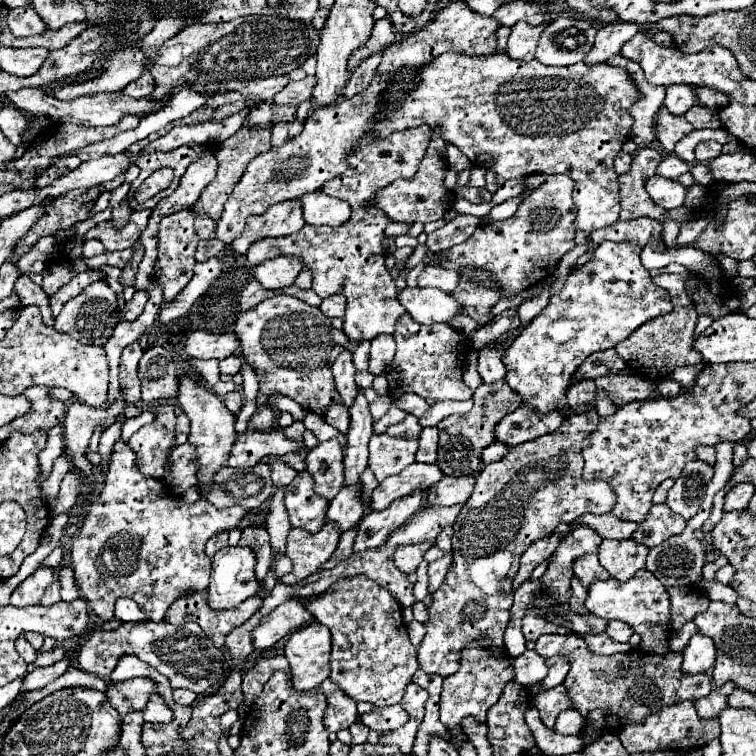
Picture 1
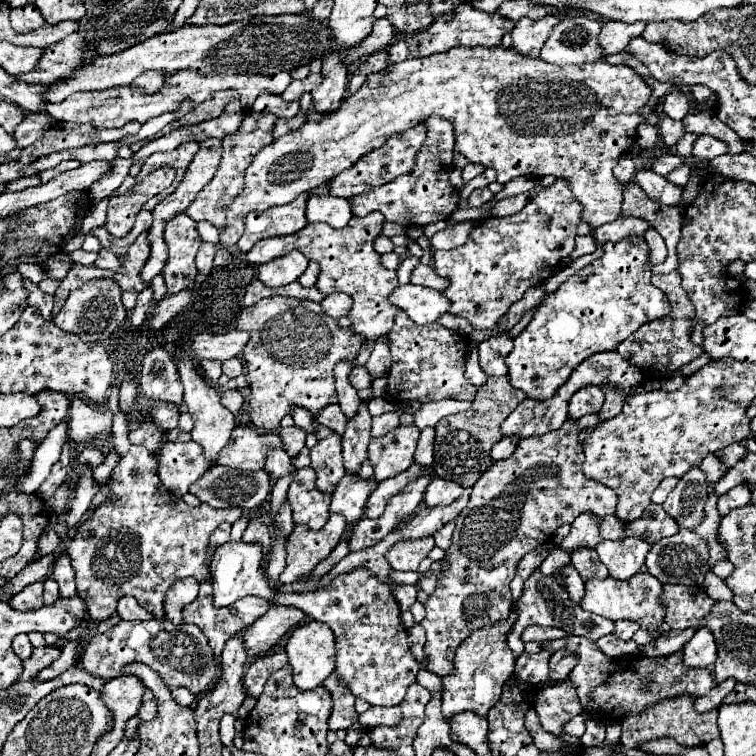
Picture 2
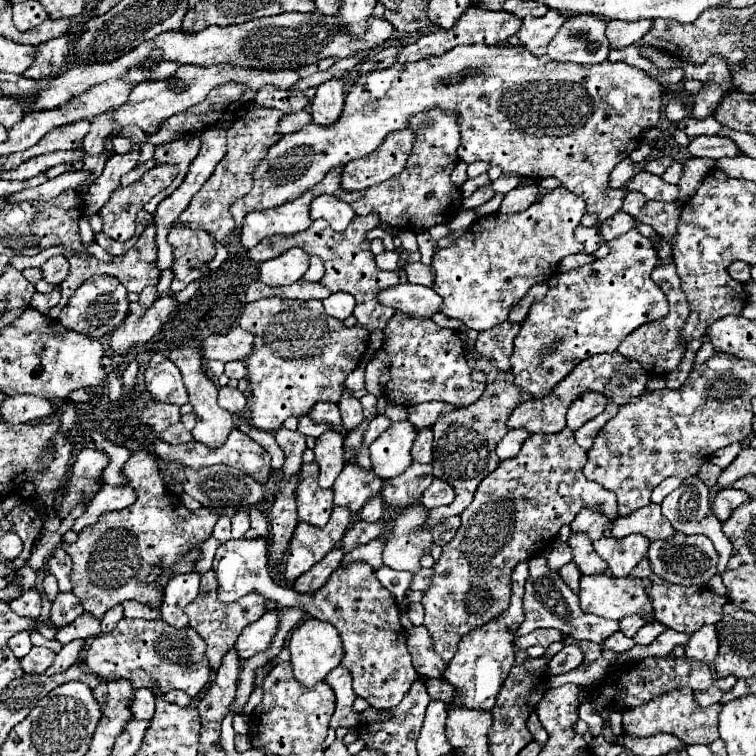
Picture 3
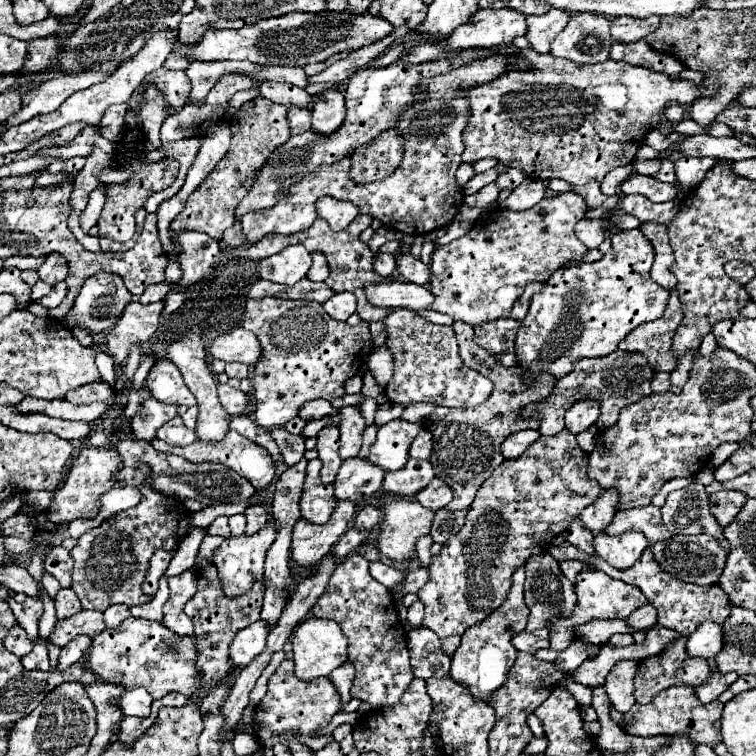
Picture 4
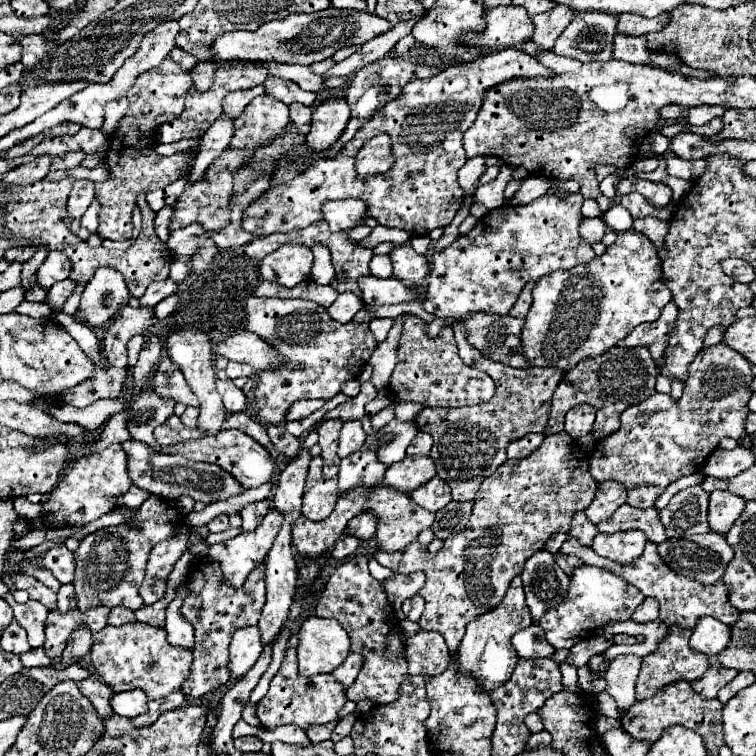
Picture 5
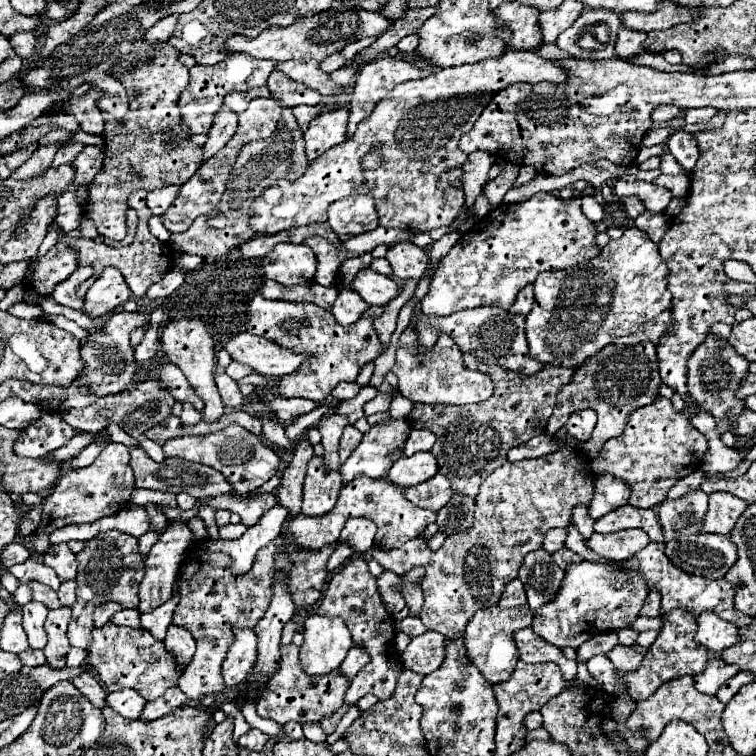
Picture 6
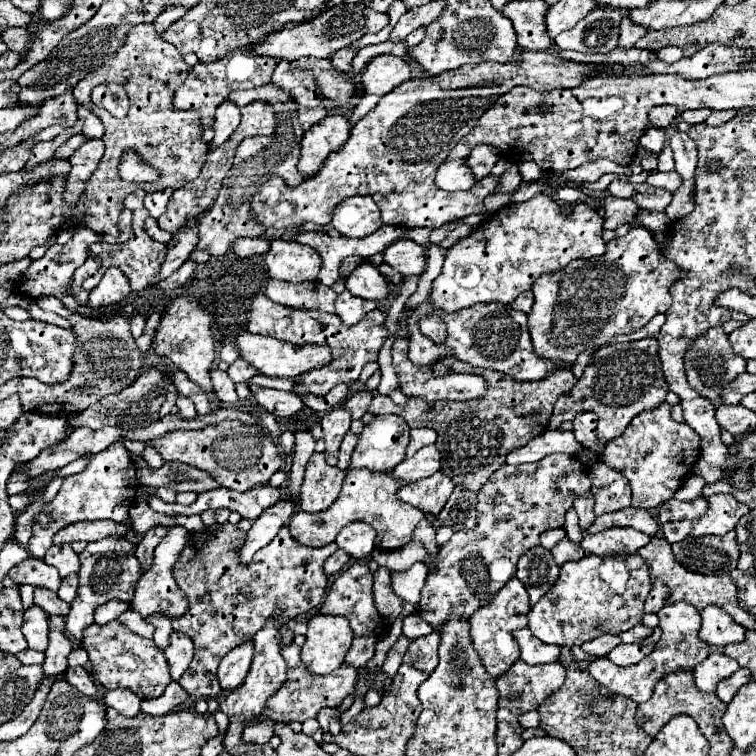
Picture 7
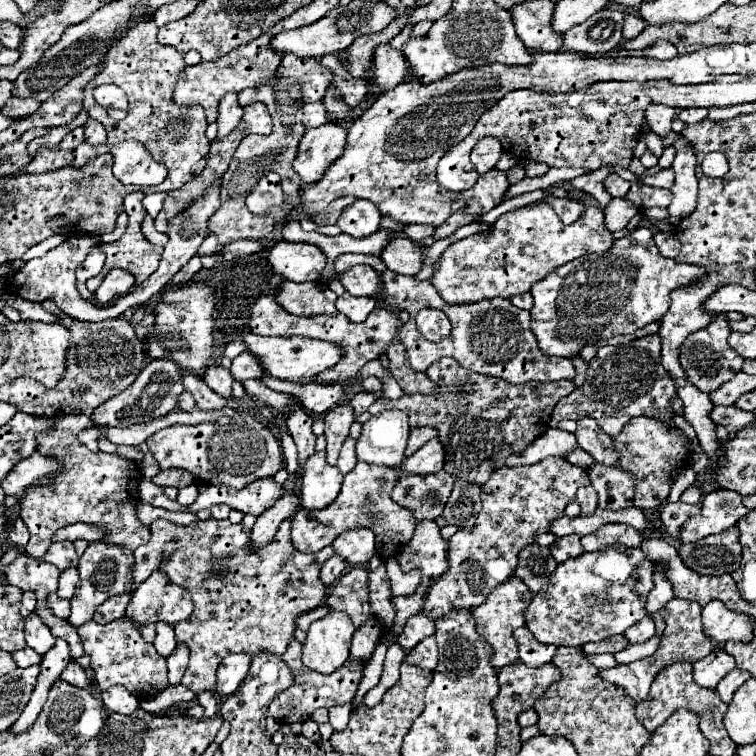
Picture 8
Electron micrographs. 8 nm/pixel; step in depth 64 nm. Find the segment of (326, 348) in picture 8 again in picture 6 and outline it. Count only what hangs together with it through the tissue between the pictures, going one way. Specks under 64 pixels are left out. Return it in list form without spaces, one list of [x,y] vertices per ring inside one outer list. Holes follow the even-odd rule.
[[[242,332],[236,338],[232,338],[224,348],[232,354],[234,360],[248,364],[258,374],[274,378],[296,372],[308,358],[308,354],[294,354],[292,350],[278,346],[272,340],[248,332]]]

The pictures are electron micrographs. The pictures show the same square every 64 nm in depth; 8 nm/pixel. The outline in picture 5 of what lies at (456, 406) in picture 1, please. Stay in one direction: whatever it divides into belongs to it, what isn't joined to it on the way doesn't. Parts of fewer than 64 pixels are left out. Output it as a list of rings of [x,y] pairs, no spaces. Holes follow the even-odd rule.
[[[394,402],[394,414],[396,420],[404,420],[404,422],[414,422],[414,418],[418,416],[418,412],[422,410],[422,406],[418,406],[416,402]]]

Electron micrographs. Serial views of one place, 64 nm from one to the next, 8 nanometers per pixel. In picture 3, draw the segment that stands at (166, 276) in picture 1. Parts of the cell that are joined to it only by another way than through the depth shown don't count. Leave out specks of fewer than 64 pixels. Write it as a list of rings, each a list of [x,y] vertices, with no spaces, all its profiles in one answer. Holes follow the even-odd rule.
[[[172,226],[168,242],[174,246],[174,280],[170,284],[172,292],[184,290],[190,282],[202,278],[202,264],[210,262],[216,254],[212,238],[202,230],[176,228]]]

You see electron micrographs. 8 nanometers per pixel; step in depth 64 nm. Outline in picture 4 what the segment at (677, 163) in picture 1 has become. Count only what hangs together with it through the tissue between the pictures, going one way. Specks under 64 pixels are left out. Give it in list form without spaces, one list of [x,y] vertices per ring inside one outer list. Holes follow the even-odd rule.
[[[636,160],[632,166],[634,166],[634,172],[636,172],[636,174],[652,176],[652,174],[658,172],[658,168],[660,168],[660,160]]]

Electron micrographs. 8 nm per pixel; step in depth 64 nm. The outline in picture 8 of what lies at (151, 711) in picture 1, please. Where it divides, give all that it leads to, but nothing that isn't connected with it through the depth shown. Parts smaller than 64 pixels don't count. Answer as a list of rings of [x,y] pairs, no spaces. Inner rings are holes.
[[[114,686],[102,692],[102,702],[110,712],[132,714],[138,708],[138,698],[130,694],[124,686]]]

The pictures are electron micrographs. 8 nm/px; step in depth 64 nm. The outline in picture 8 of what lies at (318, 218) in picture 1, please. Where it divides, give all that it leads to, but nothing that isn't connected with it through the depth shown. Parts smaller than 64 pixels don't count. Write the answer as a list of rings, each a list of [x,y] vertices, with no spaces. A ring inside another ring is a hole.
[[[356,200],[342,212],[338,226],[344,234],[364,238],[380,228],[380,218],[380,210],[370,200]]]

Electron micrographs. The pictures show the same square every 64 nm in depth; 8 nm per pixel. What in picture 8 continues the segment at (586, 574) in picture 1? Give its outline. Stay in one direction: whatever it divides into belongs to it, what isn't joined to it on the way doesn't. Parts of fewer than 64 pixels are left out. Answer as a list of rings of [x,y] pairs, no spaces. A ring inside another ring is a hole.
[[[582,486],[576,492],[576,498],[580,500],[582,514],[592,514],[598,508],[598,494],[596,494],[596,490],[592,486]]]

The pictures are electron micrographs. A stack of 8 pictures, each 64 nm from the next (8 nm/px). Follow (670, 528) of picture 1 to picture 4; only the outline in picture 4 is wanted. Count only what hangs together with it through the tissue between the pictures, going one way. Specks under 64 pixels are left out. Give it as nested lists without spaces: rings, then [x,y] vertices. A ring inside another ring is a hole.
[[[654,504],[644,506],[644,508],[626,508],[626,510],[618,510],[616,516],[612,518],[612,522],[606,526],[606,534],[622,534],[622,532],[642,532],[650,544],[660,542],[660,540],[668,540],[672,534],[666,530],[666,526],[662,526],[662,516],[660,516],[660,508],[656,508]]]

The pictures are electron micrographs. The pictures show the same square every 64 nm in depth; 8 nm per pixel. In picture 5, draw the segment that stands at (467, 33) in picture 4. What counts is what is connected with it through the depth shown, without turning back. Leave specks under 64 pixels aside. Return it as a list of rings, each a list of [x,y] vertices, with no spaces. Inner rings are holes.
[[[498,6],[486,10],[486,32],[482,34],[464,34],[466,44],[478,44],[492,50],[520,46],[522,42],[532,40],[534,24],[522,6]]]

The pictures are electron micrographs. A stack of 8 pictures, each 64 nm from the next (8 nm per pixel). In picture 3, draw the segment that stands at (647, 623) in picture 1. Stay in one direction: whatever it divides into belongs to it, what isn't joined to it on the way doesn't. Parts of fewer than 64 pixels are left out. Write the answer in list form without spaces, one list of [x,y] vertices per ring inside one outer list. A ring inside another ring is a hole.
[[[594,574],[580,578],[580,608],[602,618],[624,618],[630,614],[650,614],[650,598],[644,590],[646,582],[632,578],[614,578]]]

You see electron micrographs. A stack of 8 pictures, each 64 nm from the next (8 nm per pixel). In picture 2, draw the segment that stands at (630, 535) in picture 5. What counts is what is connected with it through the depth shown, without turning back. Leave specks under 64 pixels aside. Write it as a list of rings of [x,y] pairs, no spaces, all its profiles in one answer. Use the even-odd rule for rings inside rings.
[[[620,538],[620,540],[602,540],[596,546],[596,552],[610,576],[618,580],[626,580],[638,572],[644,564],[644,558],[650,550],[650,544],[642,538]]]

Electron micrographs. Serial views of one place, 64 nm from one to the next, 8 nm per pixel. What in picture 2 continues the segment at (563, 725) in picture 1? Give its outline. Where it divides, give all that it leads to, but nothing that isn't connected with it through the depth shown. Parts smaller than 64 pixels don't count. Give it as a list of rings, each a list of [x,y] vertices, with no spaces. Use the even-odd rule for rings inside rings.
[[[578,714],[578,716],[574,716],[570,722],[566,722],[564,730],[566,730],[568,734],[572,734],[572,736],[578,736],[578,738],[580,738],[580,736],[584,734],[584,730],[586,730],[586,724],[584,724],[582,714]]]

